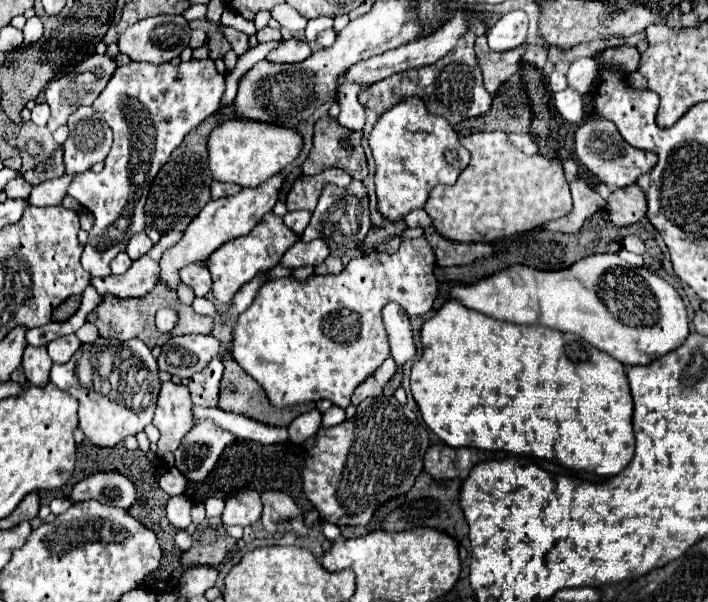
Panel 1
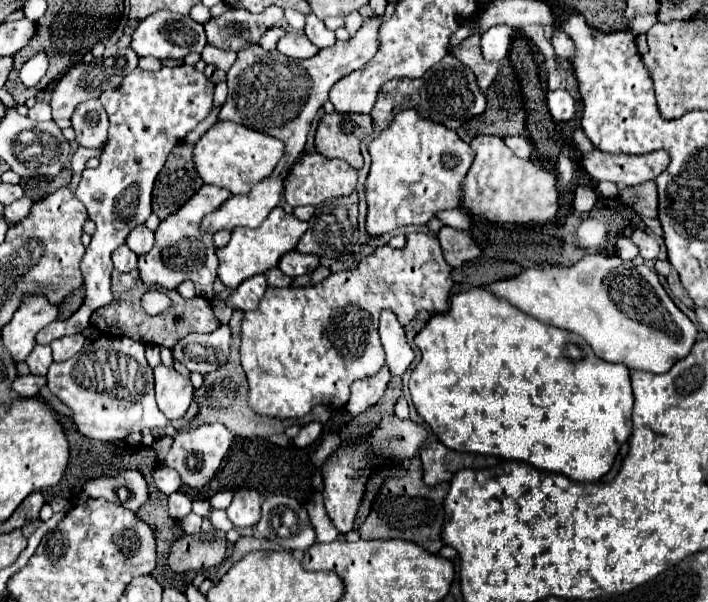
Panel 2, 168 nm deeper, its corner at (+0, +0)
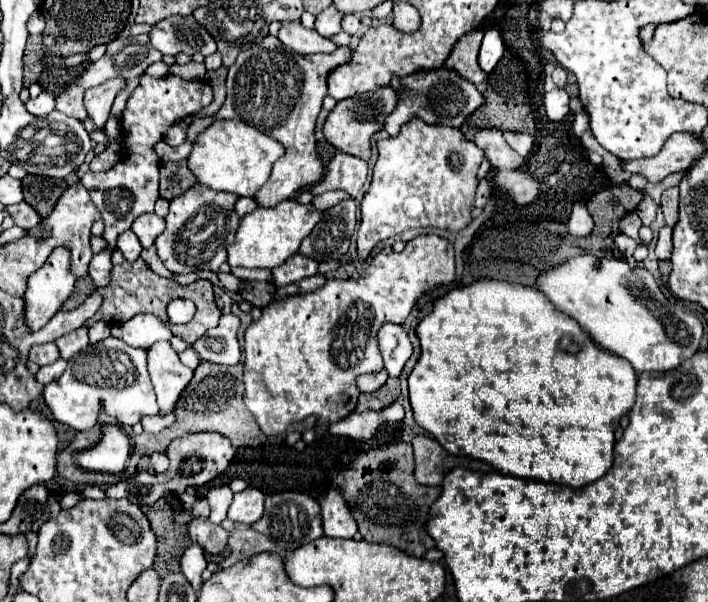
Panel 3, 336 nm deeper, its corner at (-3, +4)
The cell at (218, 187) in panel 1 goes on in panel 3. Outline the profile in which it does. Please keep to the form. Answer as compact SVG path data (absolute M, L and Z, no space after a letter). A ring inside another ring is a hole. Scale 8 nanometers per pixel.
M195 184L193 188L189 188L189 192L183 192L175 200L171 200L169 214L165 216L167 228L155 240L161 262L173 274L191 274L199 270L217 272L227 258L227 236L231 244L239 226L239 216L235 214L237 200L239 196L233 196L231 192L217 192L203 184Z

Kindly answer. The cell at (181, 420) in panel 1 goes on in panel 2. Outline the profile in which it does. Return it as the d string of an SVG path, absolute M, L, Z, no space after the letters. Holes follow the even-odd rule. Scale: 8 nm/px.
M158 364L154 368L154 384L156 384L156 400L158 408L168 420L176 420L186 414L192 404L194 386L188 378L180 376L174 368Z

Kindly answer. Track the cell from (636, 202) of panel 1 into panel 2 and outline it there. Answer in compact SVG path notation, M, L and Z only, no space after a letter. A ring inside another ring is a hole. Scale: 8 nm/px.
M646 182L636 188L624 188L620 192L620 200L644 216L658 218L658 188L654 182Z

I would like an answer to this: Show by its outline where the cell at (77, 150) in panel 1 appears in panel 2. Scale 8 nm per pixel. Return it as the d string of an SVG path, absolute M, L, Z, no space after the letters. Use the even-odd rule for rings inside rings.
M86 100L72 114L72 128L80 146L102 146L108 140L108 116L100 100Z

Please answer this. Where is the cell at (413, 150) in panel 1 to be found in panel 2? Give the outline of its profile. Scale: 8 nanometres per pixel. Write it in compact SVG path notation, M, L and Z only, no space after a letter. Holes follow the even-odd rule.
M404 110L380 138L368 144L368 152L372 156L364 190L368 202L368 236L382 236L408 224L422 226L438 212L460 206L462 182L472 166L474 150L450 128L422 118L414 110Z

